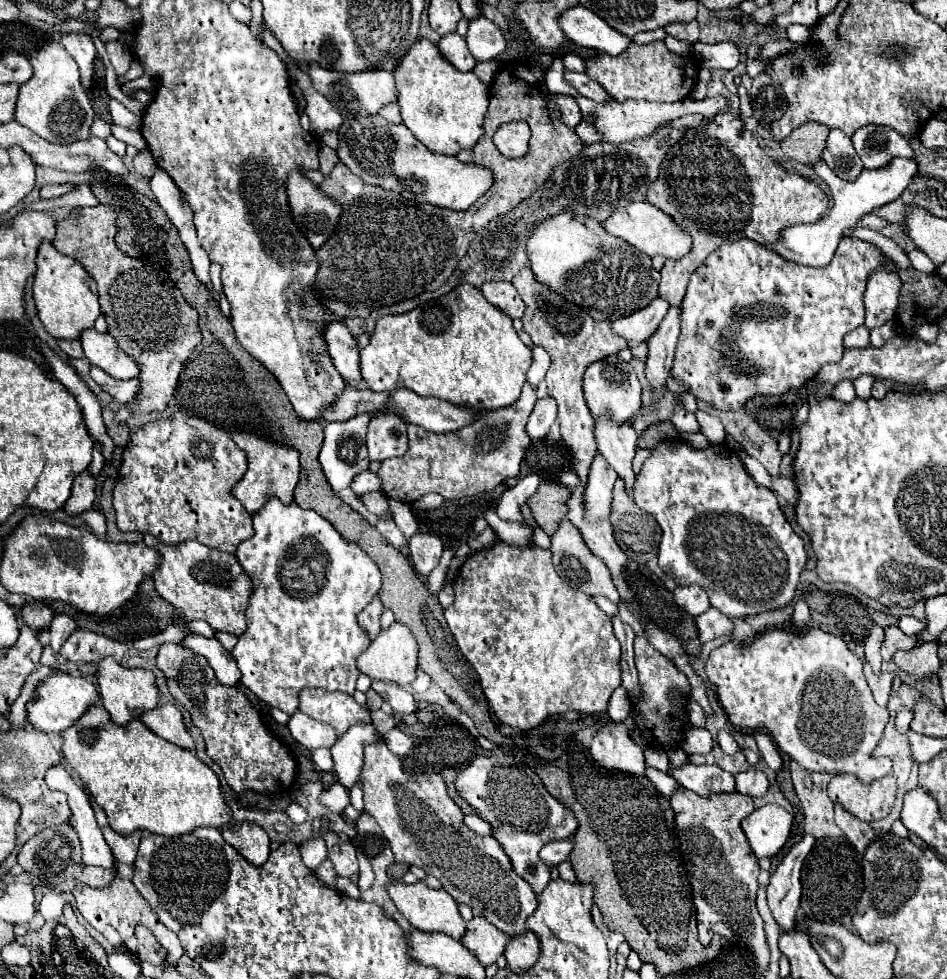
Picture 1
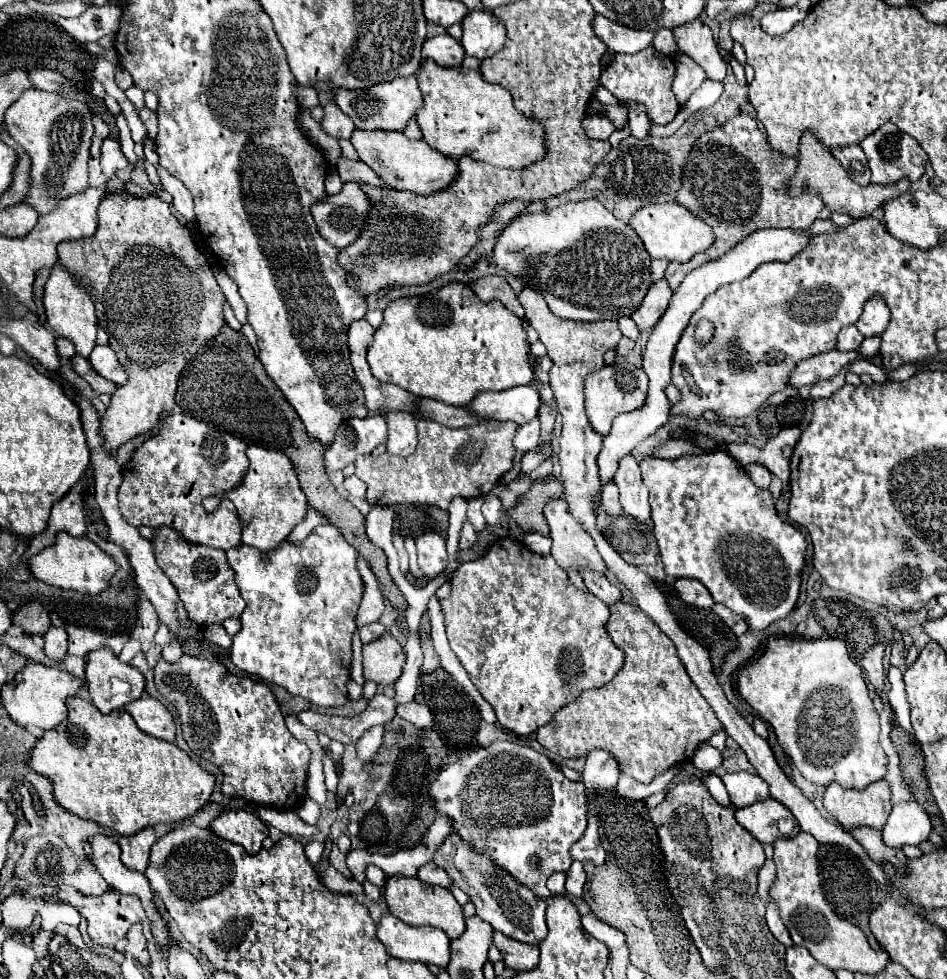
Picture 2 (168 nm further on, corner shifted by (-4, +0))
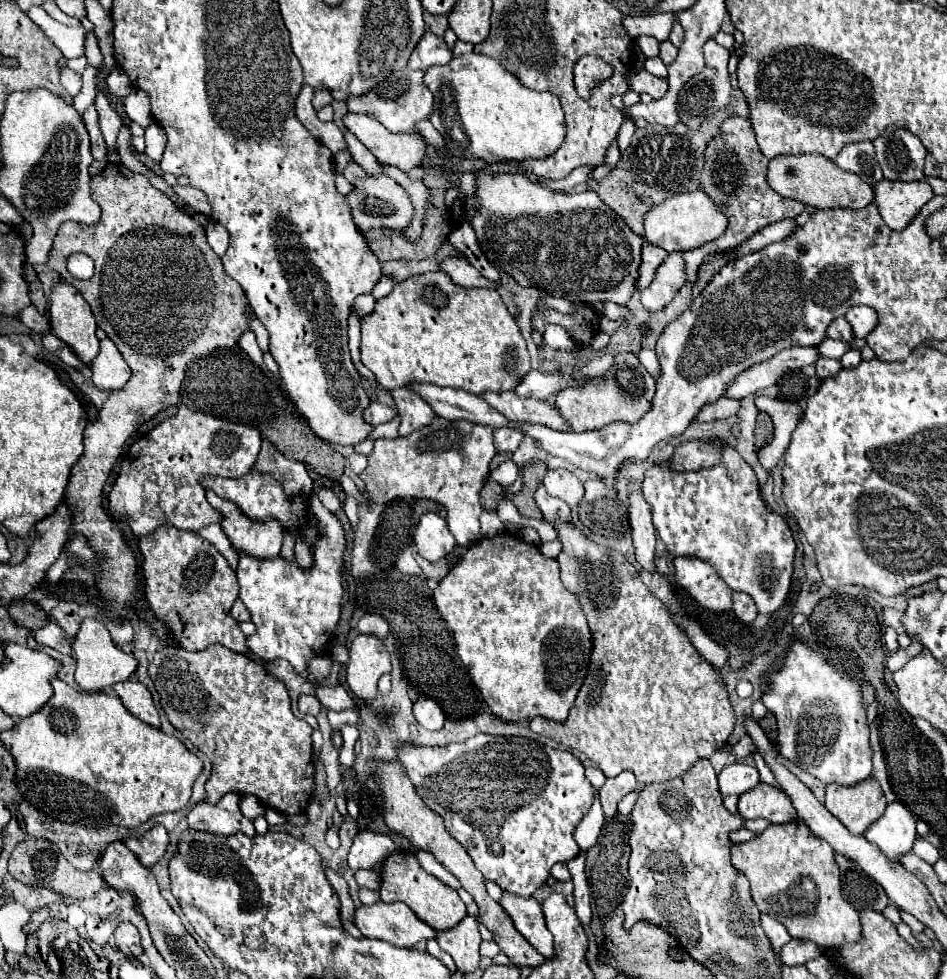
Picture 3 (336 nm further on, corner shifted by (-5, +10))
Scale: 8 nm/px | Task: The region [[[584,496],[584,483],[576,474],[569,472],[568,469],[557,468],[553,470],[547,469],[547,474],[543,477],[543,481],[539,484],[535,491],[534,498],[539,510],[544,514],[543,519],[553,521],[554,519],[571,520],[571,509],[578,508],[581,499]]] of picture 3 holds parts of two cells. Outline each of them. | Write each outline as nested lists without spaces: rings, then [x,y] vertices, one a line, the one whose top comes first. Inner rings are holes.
[[[557,468],[547,469],[547,474],[543,477],[543,484],[550,496],[560,498],[566,502],[570,509],[578,508],[584,496],[584,483],[576,474],[568,469]]]
[[[543,481],[539,484],[534,494],[535,503],[544,514],[543,519],[553,521],[554,519],[571,520],[572,511],[566,502],[560,498],[550,496]]]

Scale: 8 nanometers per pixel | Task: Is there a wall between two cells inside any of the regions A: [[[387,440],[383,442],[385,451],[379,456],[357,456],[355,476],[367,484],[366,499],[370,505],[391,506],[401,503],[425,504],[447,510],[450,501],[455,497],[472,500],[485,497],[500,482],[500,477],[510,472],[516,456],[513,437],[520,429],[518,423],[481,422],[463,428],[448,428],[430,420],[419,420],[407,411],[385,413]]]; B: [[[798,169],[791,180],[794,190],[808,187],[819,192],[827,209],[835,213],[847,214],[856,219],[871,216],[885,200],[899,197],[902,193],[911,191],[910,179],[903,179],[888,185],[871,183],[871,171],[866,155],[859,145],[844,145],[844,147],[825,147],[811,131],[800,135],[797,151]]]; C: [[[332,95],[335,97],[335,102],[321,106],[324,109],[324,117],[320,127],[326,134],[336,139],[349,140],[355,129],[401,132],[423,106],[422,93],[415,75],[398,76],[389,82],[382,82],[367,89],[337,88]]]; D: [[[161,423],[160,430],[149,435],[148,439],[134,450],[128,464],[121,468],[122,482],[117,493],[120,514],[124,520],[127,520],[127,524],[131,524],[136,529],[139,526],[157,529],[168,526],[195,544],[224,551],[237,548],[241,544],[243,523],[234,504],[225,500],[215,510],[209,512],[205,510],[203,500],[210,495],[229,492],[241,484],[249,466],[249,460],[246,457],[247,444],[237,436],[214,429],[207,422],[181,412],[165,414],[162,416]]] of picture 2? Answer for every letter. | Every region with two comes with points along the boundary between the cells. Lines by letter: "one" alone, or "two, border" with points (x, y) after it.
A: two, border (418, 422), (416, 425), (416, 447), (412, 453), (406, 456), (397, 456), (385, 451)
B: two, border (831, 149), (833, 157), (852, 179), (862, 186), (870, 183)
C: two, border (335, 101), (347, 115), (356, 128)
D: one

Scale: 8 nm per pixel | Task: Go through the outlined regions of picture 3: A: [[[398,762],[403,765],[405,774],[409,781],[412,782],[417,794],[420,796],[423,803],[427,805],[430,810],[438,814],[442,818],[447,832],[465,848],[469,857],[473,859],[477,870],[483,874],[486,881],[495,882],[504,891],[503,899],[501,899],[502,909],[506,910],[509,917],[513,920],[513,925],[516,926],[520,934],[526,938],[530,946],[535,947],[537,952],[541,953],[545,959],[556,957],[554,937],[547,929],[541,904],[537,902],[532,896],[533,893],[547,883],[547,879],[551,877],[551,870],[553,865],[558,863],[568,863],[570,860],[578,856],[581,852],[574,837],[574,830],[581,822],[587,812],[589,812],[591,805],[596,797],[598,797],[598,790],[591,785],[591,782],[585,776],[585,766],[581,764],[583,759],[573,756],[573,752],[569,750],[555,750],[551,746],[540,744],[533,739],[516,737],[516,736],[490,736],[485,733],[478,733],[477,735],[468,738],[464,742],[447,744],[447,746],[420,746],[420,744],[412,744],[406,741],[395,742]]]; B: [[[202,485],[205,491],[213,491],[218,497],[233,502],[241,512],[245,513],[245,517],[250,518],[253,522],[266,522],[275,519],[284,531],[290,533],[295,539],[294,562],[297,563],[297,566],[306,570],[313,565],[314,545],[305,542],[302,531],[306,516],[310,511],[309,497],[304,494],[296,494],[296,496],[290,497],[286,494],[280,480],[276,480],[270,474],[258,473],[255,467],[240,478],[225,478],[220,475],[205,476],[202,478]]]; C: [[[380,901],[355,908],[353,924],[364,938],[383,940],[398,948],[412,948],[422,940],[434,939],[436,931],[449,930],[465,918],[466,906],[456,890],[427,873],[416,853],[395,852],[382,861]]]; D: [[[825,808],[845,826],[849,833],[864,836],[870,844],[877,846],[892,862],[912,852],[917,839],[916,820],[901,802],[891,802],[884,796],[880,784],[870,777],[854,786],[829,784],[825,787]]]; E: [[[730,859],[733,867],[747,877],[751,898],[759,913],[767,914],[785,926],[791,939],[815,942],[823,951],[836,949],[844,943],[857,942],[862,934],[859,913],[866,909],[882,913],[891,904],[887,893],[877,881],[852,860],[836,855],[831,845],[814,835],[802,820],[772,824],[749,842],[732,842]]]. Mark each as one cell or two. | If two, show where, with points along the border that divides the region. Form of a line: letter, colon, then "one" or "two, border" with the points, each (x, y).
A: two, border (504, 891), (506, 890), (522, 897), (531, 897)
B: one
C: two, border (380, 901), (401, 901), (435, 931)
D: two, border (888, 803), (880, 816), (862, 835)
E: two, border (836, 855), (835, 861), (841, 871), (841, 893), (858, 913)

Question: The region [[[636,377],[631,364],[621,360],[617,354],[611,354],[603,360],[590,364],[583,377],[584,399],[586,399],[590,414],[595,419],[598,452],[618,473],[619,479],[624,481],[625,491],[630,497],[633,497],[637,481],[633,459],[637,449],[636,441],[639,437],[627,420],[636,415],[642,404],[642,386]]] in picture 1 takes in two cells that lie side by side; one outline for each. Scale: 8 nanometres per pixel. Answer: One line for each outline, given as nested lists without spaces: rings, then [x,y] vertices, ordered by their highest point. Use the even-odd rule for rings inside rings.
[[[617,354],[590,364],[583,377],[583,393],[593,419],[608,414],[613,423],[625,424],[633,418],[642,404],[642,386],[636,377],[631,364],[621,360]]]
[[[609,415],[595,419],[595,435],[598,452],[605,457],[608,465],[624,481],[625,491],[630,497],[635,492],[637,473],[633,469],[638,436],[631,424],[613,423]]]

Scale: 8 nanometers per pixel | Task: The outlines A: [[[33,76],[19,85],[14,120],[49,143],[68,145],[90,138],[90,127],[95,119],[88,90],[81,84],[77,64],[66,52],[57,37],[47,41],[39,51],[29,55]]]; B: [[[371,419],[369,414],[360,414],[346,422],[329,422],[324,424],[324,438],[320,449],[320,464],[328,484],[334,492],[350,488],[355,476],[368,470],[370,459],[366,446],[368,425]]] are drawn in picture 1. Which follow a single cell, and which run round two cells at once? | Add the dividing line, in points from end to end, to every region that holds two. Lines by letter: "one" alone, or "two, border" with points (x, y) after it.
A: one
B: one

